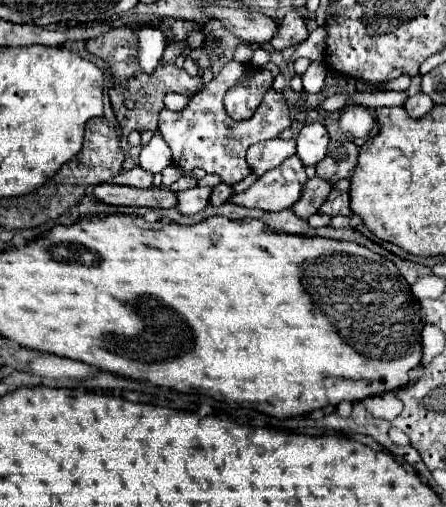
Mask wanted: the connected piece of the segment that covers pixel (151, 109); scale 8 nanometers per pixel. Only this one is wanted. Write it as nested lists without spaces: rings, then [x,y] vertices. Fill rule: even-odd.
[[[119,26],[107,34],[103,34],[97,40],[89,40],[85,44],[85,50],[99,56],[101,60],[105,60],[109,64],[109,72],[113,76],[113,86],[109,86],[109,100],[113,106],[113,112],[119,120],[121,132],[123,136],[129,136],[129,132],[137,130],[157,130],[157,122],[159,122],[159,112],[163,110],[163,98],[169,92],[177,92],[177,94],[185,94],[185,96],[193,96],[199,92],[201,88],[201,76],[189,76],[185,70],[173,66],[157,66],[157,72],[153,72],[153,76],[145,76],[137,64],[137,34],[129,28],[129,26]],[[131,98],[135,100],[135,108],[127,110],[123,106],[123,100]]]

